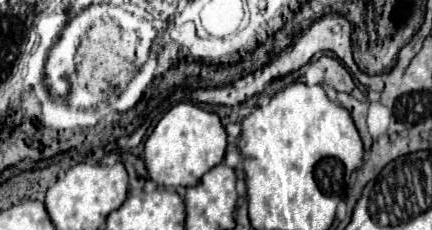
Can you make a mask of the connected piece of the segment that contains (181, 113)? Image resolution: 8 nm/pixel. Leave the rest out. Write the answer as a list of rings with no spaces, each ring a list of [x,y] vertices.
[[[191,102],[173,106],[155,126],[145,142],[145,166],[159,186],[197,186],[205,172],[223,162],[227,132],[215,112],[207,112]]]

